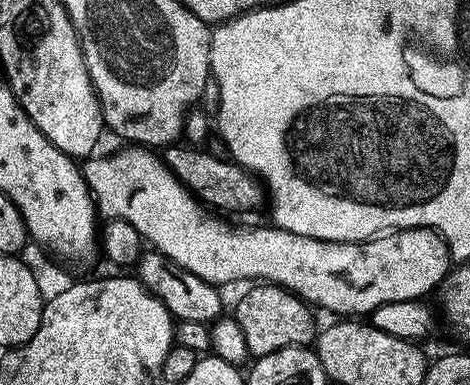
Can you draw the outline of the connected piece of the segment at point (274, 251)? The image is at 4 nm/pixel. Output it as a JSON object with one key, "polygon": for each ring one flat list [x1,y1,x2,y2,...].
{"polygon":[[133,143,122,148,126,149,118,149,107,157,94,155,81,162,82,177,90,188,97,212,101,216,103,213,106,219,126,220,136,229,143,242,150,244,151,241,154,244,151,246,157,252,184,267,184,271,192,271,192,275,200,275,200,279,213,285,225,287,233,281,280,285,291,293,297,293,307,305,319,310,322,308,330,313,338,313,334,315,369,315,384,303,429,298,429,293,433,289,435,292,451,272,450,248,441,233,432,229,387,231,369,241,321,241,308,235,292,235,292,231,284,231,269,224,258,225,255,229,237,229,221,221,226,219,215,215,186,189,165,160,159,154,158,157,154,154,157,152,153,148]]}

